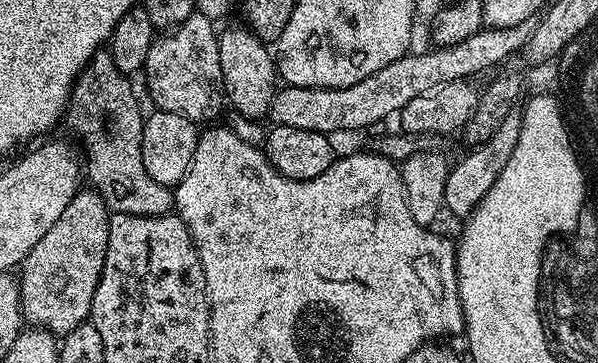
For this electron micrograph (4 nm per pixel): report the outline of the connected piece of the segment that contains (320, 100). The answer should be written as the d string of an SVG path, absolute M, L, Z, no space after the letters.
M530 20L517 23L517 27L504 29L484 27L461 43L444 49L434 48L433 53L408 52L406 57L381 67L381 71L373 71L369 79L361 79L361 83L353 83L349 87L310 89L287 85L276 92L271 104L270 120L273 119L275 125L301 127L301 131L317 131L328 135L343 133L346 129L367 129L386 117L394 118L405 107L405 103L409 103L409 99L417 99L417 95L425 95L425 91L445 83L474 78L474 73L481 73L499 64L513 53L518 54L531 38L535 26L536 22Z

